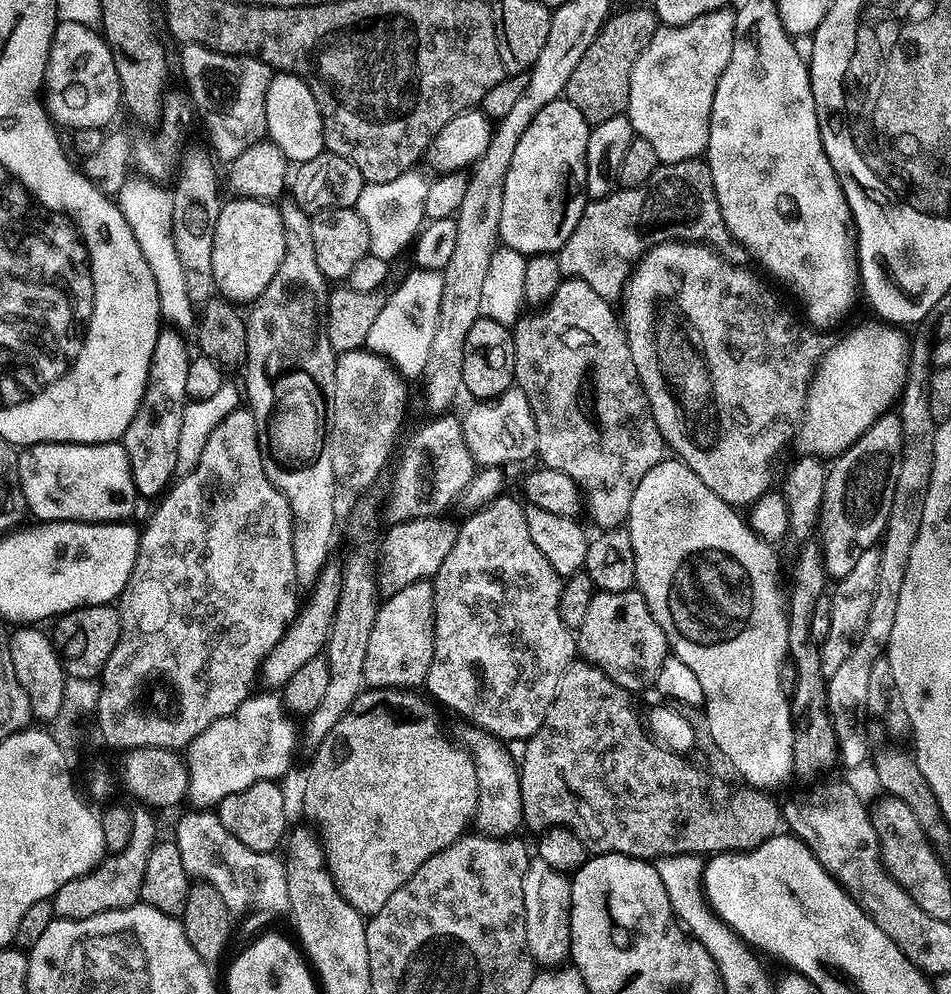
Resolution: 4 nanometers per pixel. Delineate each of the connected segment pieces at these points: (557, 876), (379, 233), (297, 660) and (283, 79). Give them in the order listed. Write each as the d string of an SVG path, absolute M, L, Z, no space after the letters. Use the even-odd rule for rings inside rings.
M539 858L533 859L522 878L522 894L526 902L526 942L533 961L552 970L569 959L572 950L570 938L570 910L572 909L572 882L565 873L546 866Z
M419 171L404 172L394 182L365 183L355 209L362 222L366 222L366 234L370 234L369 253L389 262L403 250L404 246L415 241L425 223L424 198L426 184Z
M328 562L320 572L315 584L307 593L308 601L299 605L296 617L284 631L284 636L278 641L269 654L262 661L258 671L259 679L268 690L283 689L285 682L298 671L310 658L321 655L325 651L328 635L332 629L332 619L338 606L338 594L340 593L340 570L339 563Z
M276 72L266 90L267 139L282 150L282 154L293 165L310 162L325 151L324 123L320 113L320 103L314 98L310 86L289 72Z

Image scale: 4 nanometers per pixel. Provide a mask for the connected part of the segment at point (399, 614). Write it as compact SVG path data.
M431 580L410 582L398 594L387 597L377 607L374 628L370 630L370 642L366 645L363 676L372 688L418 688L427 681L430 662L434 658L434 594Z

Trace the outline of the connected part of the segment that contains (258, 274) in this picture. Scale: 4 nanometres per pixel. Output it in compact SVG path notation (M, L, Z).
M243 198L229 201L220 206L218 226L214 226L214 255L210 259L217 293L237 306L244 306L260 297L262 290L270 286L270 278L274 278L278 266L282 266L286 234L275 203Z

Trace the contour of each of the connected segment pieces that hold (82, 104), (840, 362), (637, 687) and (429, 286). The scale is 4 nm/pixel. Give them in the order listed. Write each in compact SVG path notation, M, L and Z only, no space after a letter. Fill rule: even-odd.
M65 20L57 23L44 75L42 100L49 116L61 129L100 130L103 124L108 124L115 118L116 111L121 111L118 70L114 70L110 46L97 29Z
M887 322L860 324L853 332L848 332L832 349L825 351L816 365L812 380L808 383L808 397L804 403L804 414L798 425L798 435L794 440L797 453L805 456L835 458L846 451L875 420L885 415L892 403L897 403L896 395L908 380L908 340L899 327Z
M635 590L597 591L590 598L582 626L575 629L574 635L579 655L623 684L632 694L642 691L644 684L655 685L658 670L662 670L662 662L670 654L662 626L654 622L654 614L650 614L642 594Z
M416 268L391 293L387 293L382 314L374 326L370 326L367 349L379 353L395 364L396 371L405 378L423 377L426 358L430 354L430 342L438 326L438 306L442 306L443 271Z

